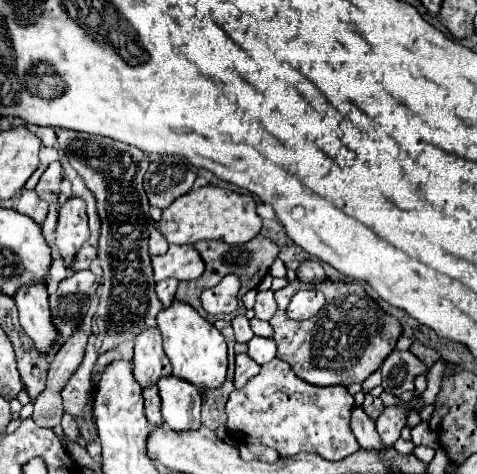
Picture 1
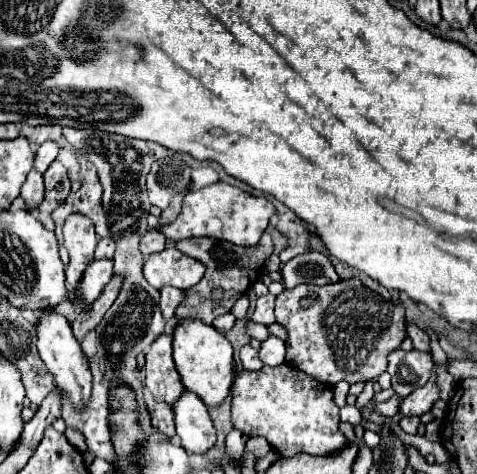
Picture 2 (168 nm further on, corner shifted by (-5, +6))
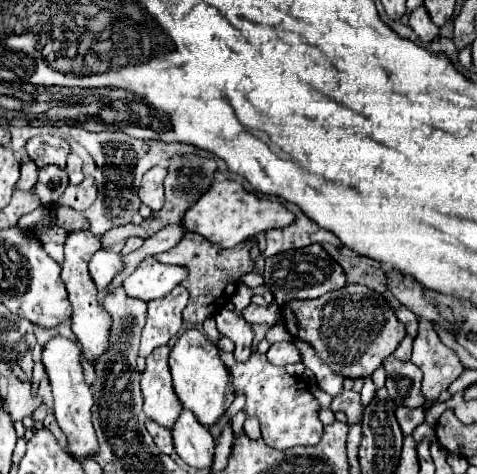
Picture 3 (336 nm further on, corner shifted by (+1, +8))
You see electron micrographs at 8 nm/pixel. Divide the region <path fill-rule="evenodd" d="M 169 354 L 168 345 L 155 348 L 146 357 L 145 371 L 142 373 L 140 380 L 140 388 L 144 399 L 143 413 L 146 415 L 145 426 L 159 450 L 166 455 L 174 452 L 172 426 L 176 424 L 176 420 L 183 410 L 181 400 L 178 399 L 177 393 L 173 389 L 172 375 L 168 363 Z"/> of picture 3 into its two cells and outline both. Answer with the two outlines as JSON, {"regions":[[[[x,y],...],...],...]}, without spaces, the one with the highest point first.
{"regions":[[[[168,345],[155,348],[146,357],[145,371],[141,375],[140,388],[143,394],[143,413],[161,427],[176,424],[183,407],[173,389],[172,375],[168,363]]],[[[146,419],[145,426],[152,436],[153,441],[159,447],[159,450],[166,455],[174,452],[174,444],[172,440],[172,429],[161,427],[160,424],[153,420]]]]}

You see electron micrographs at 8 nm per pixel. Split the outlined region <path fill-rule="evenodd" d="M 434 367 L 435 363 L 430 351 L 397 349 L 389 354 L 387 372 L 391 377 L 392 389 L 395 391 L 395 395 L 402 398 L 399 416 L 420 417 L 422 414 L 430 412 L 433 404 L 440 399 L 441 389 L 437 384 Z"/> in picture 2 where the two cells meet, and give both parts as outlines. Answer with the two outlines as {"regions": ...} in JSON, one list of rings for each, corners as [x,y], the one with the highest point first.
{"regions":[[[[394,350],[388,357],[387,372],[391,377],[392,389],[400,398],[422,388],[432,376],[435,363],[430,351]]],[[[435,369],[432,376],[422,388],[411,392],[407,398],[401,399],[399,416],[421,416],[430,412],[433,404],[440,399],[441,389],[437,384],[437,375]]]]}

